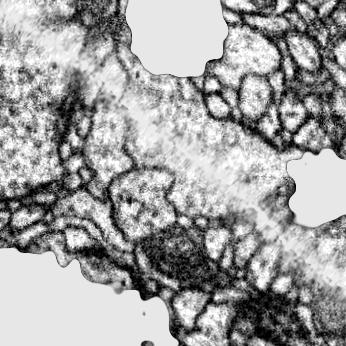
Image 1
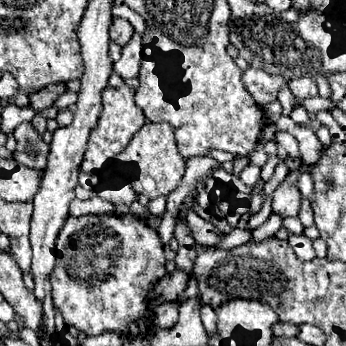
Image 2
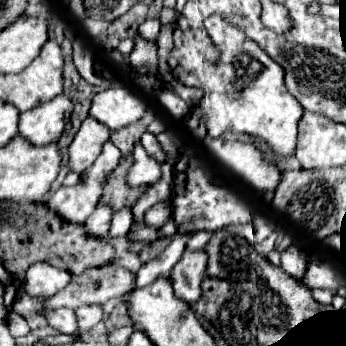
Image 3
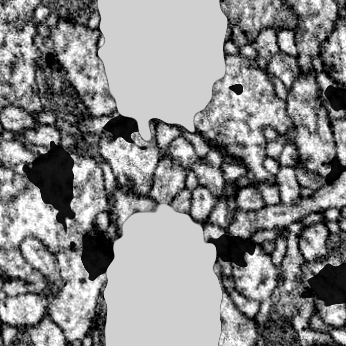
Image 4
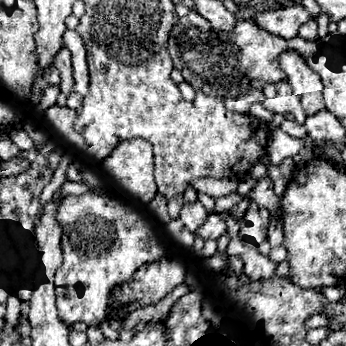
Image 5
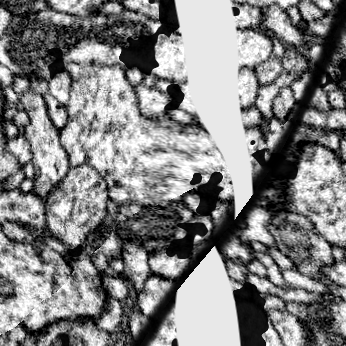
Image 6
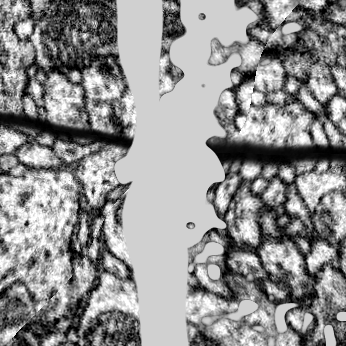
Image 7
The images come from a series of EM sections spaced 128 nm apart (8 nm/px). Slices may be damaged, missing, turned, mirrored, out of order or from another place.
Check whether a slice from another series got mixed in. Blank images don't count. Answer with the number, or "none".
3

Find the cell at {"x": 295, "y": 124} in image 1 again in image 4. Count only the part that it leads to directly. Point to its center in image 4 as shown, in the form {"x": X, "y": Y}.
{"x": 267, "y": 44}

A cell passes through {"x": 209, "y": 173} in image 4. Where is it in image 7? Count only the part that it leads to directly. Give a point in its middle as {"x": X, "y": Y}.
{"x": 242, "y": 221}

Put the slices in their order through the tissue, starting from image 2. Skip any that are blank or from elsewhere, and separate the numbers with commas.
2, 5, 1, 6, 7, 4

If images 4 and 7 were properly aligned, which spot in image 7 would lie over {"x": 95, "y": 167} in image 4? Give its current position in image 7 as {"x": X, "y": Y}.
{"x": 76, "y": 182}

